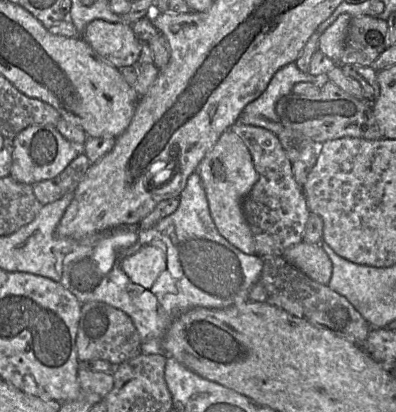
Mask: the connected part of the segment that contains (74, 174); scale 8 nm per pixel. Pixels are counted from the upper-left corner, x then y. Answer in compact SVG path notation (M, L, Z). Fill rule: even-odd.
M85 153L78 154L56 177L31 185L35 197L41 205L46 205L74 192L91 164Z

